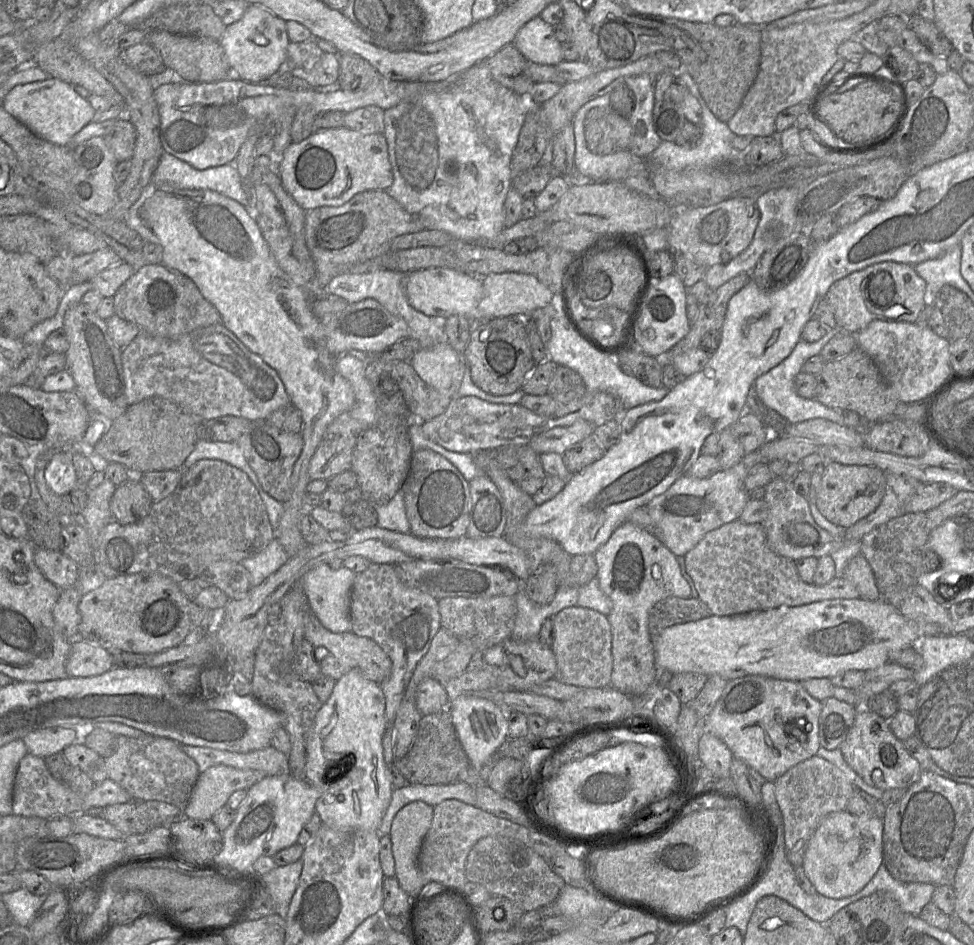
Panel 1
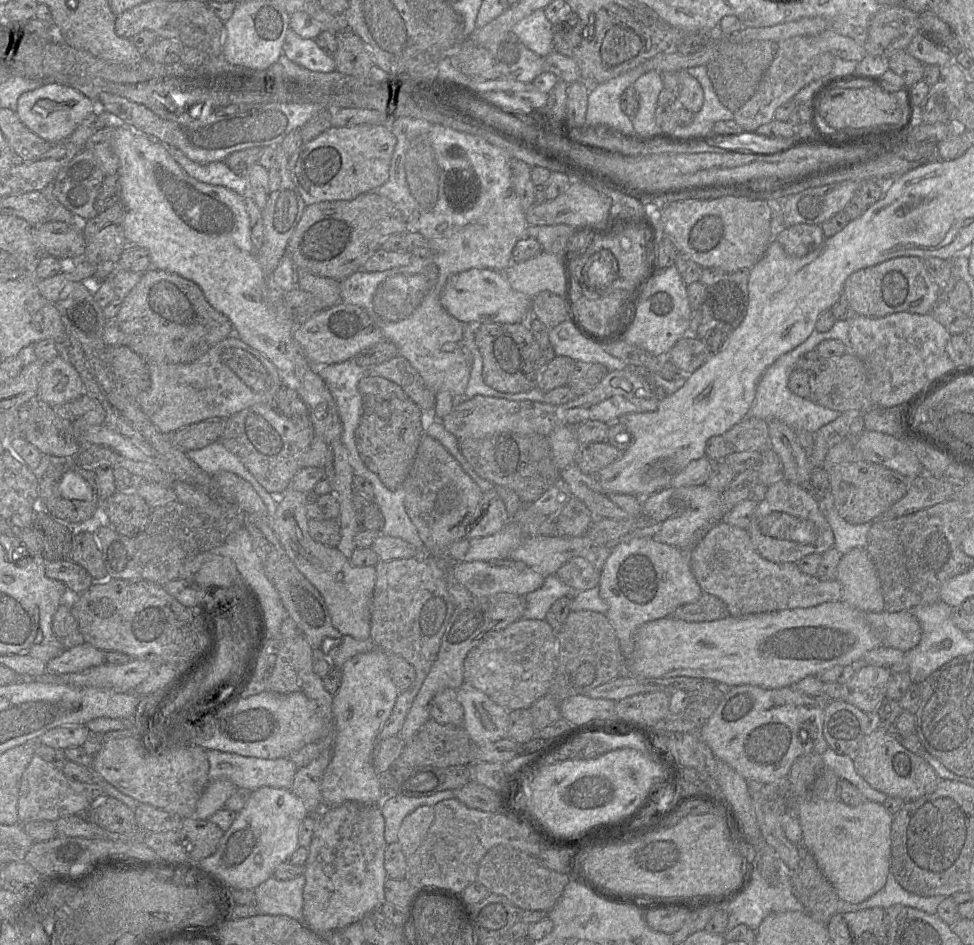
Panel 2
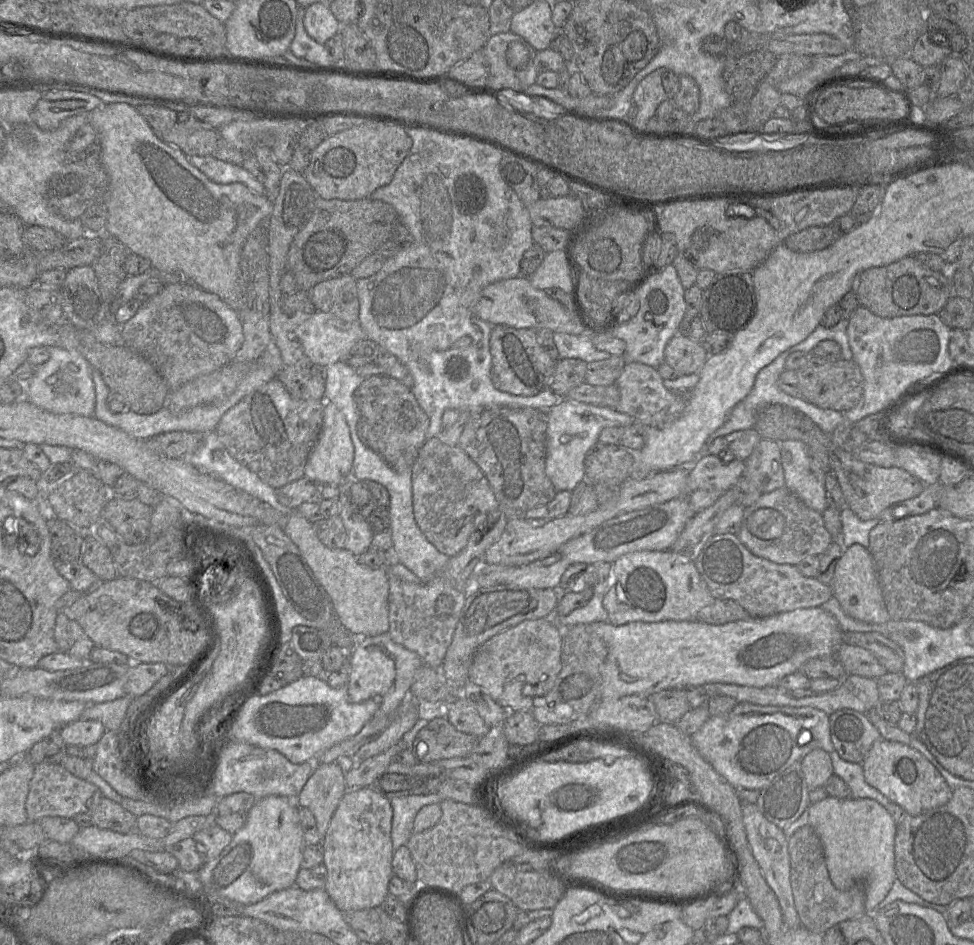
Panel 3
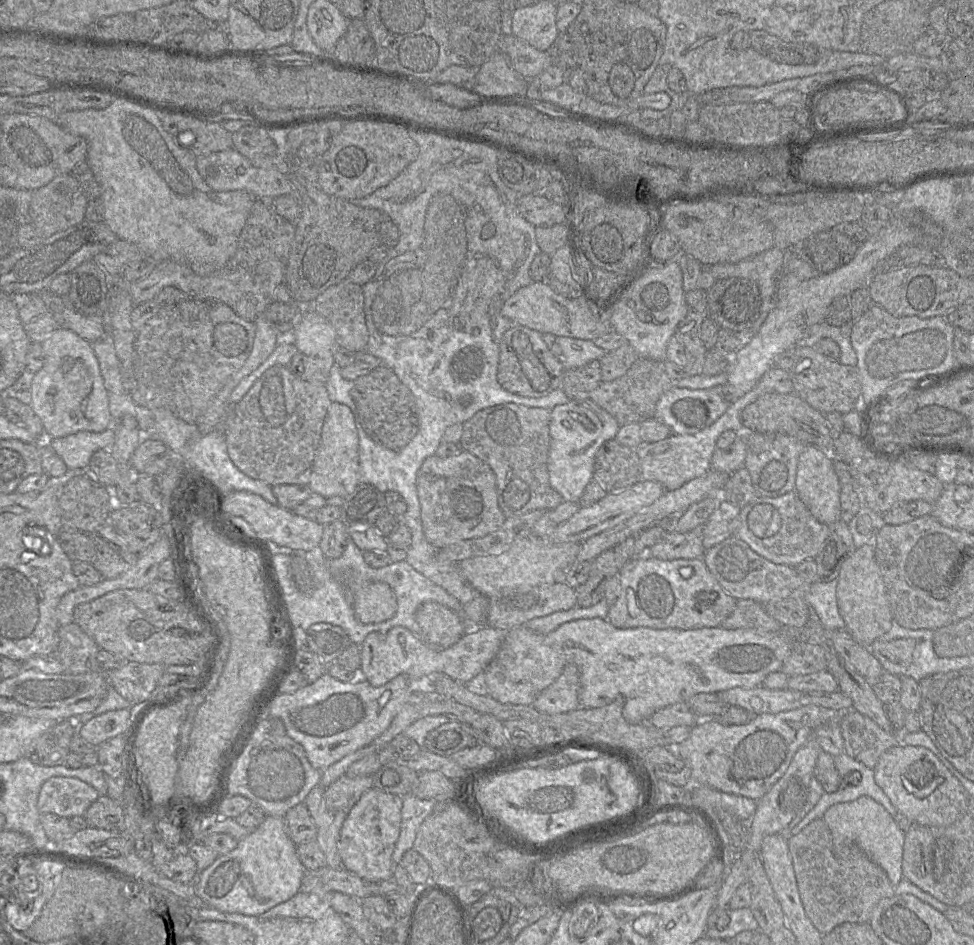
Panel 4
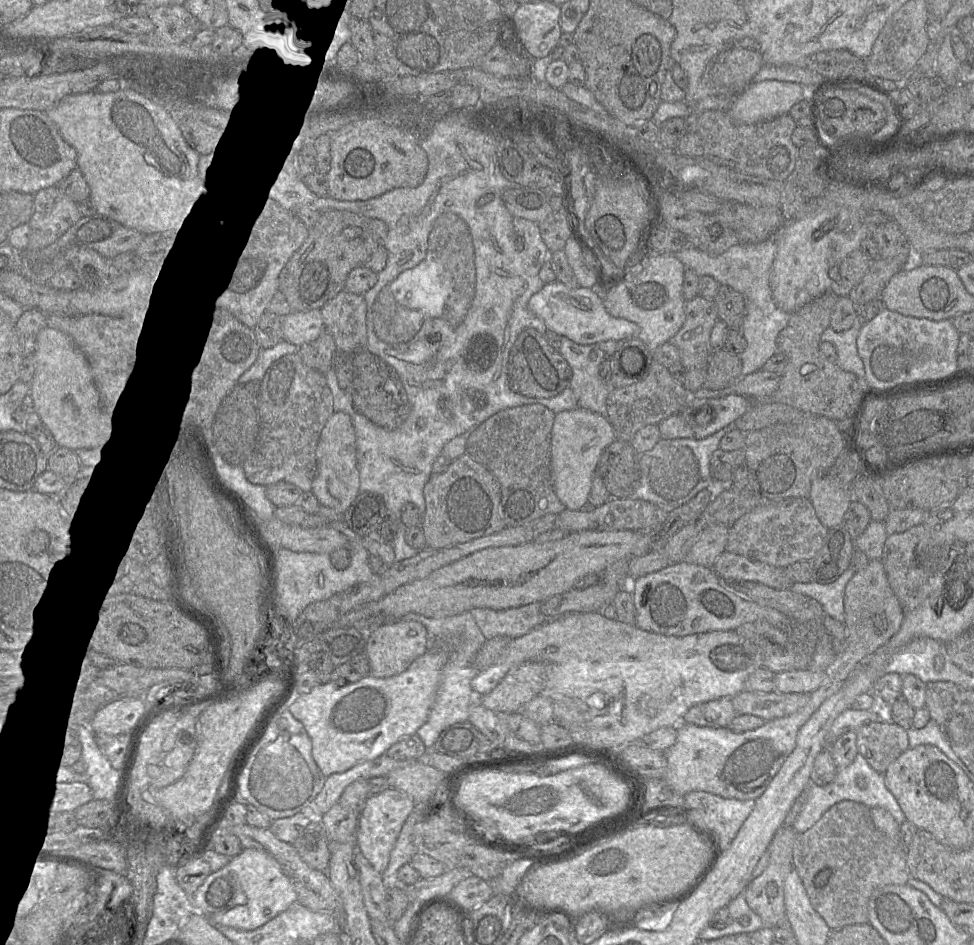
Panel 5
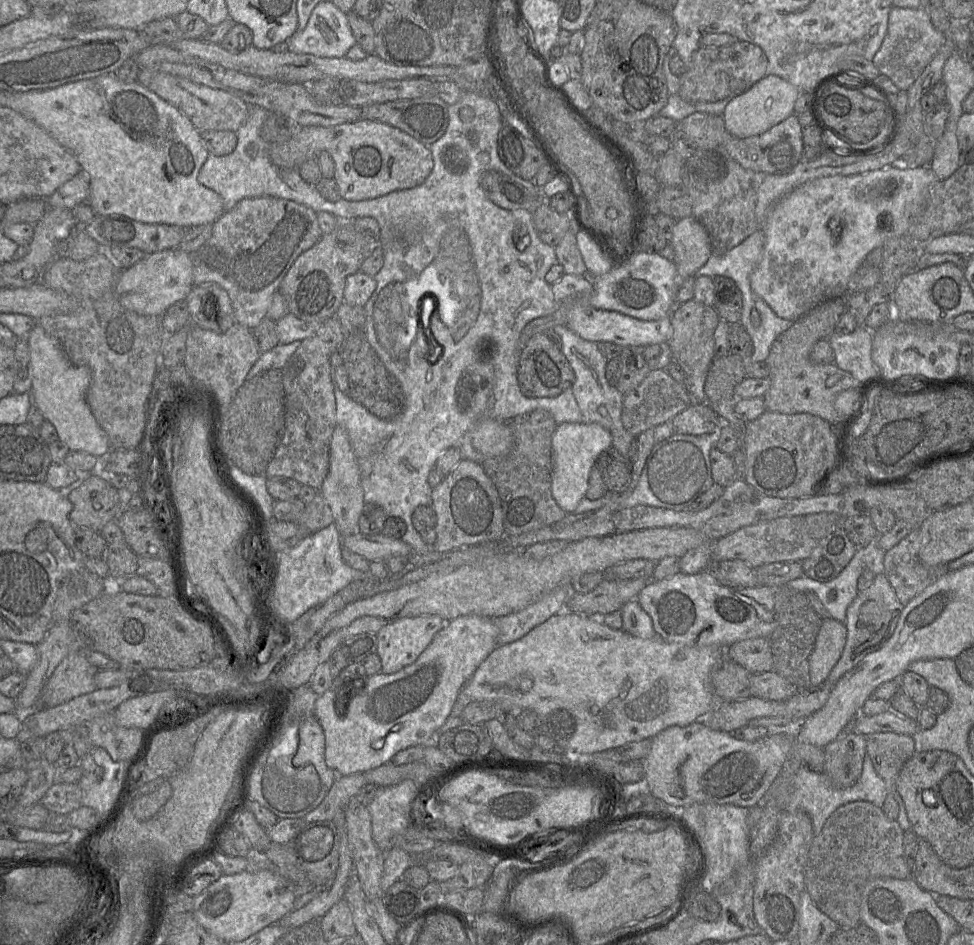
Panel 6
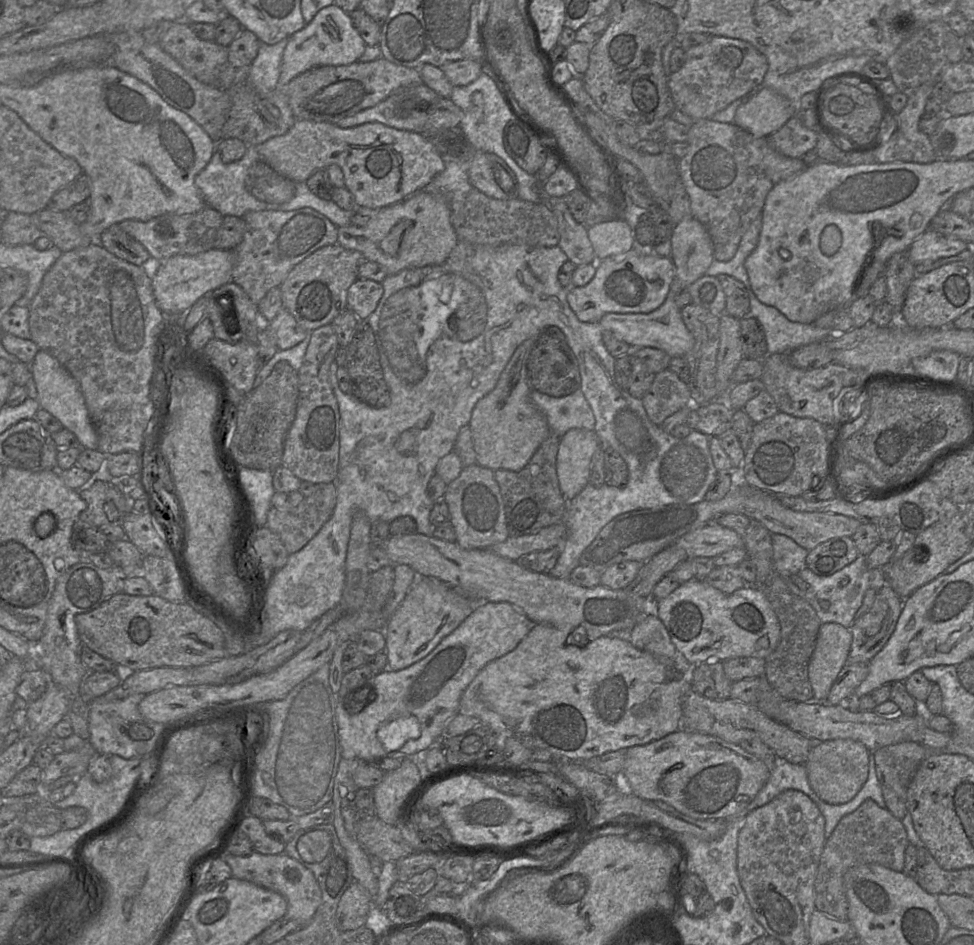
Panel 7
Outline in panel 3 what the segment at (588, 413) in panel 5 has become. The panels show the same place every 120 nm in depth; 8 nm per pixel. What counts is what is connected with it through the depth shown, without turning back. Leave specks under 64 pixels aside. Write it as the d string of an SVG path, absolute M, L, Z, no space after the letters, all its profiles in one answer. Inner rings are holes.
M565 398L557 405L553 406L547 414L546 473L557 492L572 492L582 481L585 480L585 457L588 451L599 442L599 435L603 429L608 427L627 427L635 423L631 416L621 413L614 408L597 406Z

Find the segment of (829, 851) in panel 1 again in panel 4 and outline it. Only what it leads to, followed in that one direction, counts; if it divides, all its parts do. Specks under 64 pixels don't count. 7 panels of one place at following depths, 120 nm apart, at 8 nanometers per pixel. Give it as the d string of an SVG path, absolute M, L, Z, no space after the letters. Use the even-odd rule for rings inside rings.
M871 797L831 806L823 815L833 839L834 847L855 845L887 874L894 887L902 880L904 833L886 809Z

